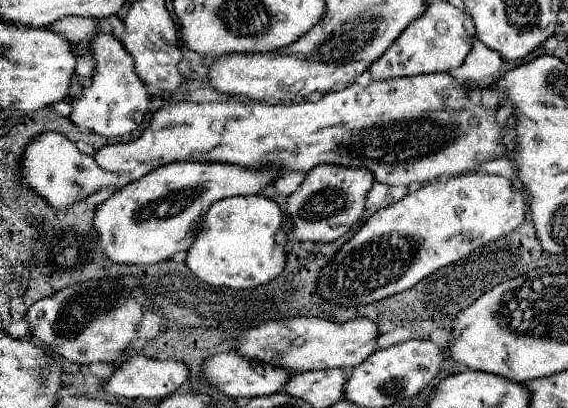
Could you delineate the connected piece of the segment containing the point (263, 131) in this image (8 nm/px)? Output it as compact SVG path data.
M443 73L443 75L417 75L417 77L411 77L411 79L385 79L385 81L373 81L369 85L359 85L359 83L351 83L349 87L345 87L343 91L331 91L327 95L323 95L319 101L301 101L301 103L277 103L277 105L267 105L267 103L239 103L239 101L217 101L217 103L169 103L165 105L163 109L159 109L149 127L143 131L143 135L131 143L115 143L115 145L107 145L103 149L99 149L95 155L85 155L77 149L77 145L73 141L69 141L67 137L59 135L59 133L43 133L39 135L25 151L23 155L23 183L27 183L35 193L39 193L41 197L47 199L47 203L51 203L51 207L55 209L65 209L69 207L71 203L79 201L79 199L85 199L89 195L93 195L95 191L99 189L105 189L105 187L123 187L131 181L137 181L141 179L143 175L147 175L149 171L161 167L161 165L167 165L167 163L173 163L173 161L221 161L221 163L235 163L235 165L241 165L241 167L265 167L265 165L277 165L281 167L283 171L285 169L295 169L295 171L311 171L313 167L317 165L323 165L323 163L337 163L337 165L345 165L345 167L367 167L373 171L375 175L375 181L379 183L387 183L387 185L417 185L417 183L427 183L427 181L433 181L437 177L453 177L453 175L461 175L465 171L477 171L481 163L485 161L491 161L491 159L497 159L497 157L507 157L509 155L509 149L503 141L505 137L505 125L497 123L495 115L497 115L497 109L493 107L485 107L485 105L477 105L469 99L469 85L467 83L461 83L457 81L455 77L451 77L449 73Z

